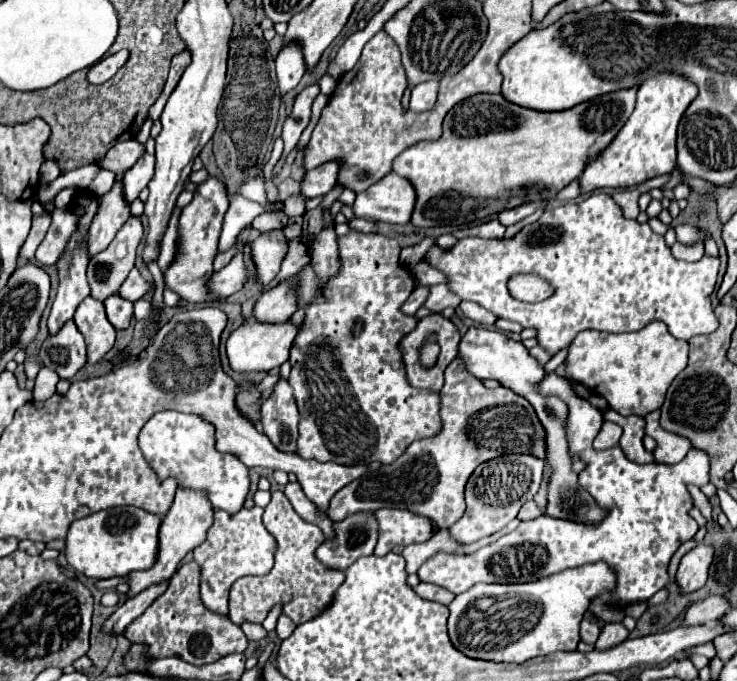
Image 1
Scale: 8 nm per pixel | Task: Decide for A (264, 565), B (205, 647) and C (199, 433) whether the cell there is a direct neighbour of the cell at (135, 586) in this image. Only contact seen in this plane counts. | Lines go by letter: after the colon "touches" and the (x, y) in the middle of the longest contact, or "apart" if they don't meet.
A: touches (207, 531)
B: touches (173, 573)
C: touches (199, 490)

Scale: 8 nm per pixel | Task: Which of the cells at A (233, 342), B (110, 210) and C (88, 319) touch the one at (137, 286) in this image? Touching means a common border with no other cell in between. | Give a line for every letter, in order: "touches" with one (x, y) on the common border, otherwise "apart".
A: apart
B: apart
C: apart

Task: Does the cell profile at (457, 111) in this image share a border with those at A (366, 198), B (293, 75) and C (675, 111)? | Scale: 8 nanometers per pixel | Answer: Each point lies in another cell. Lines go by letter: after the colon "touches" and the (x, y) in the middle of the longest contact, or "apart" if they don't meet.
A: touches (413, 188)
B: apart
C: touches (612, 140)

